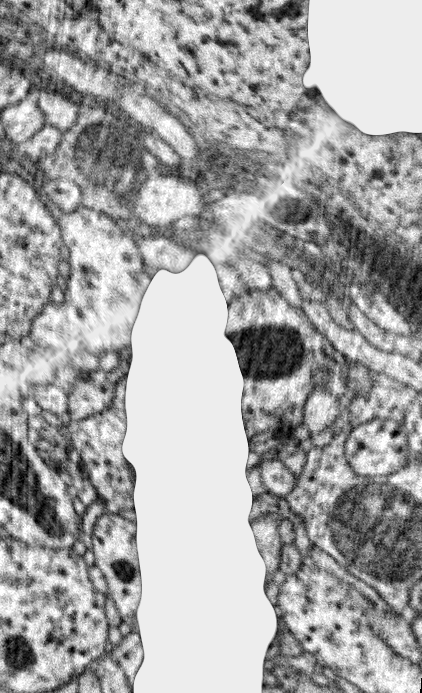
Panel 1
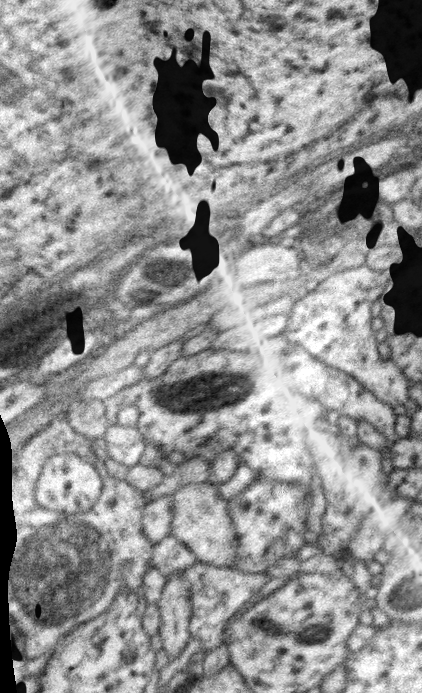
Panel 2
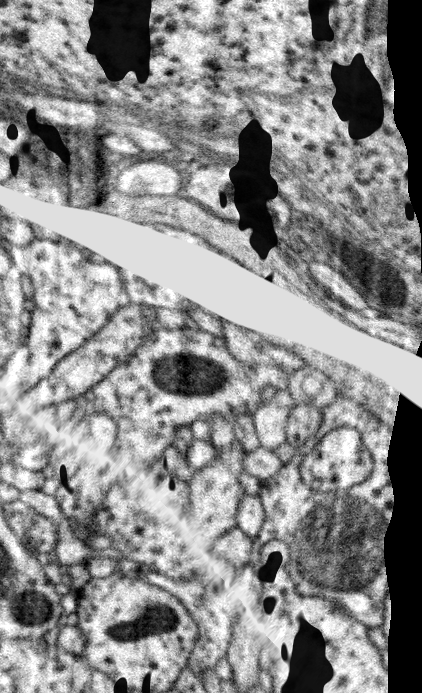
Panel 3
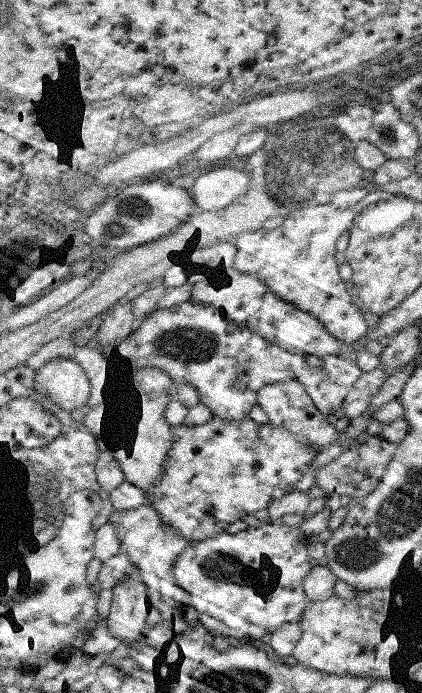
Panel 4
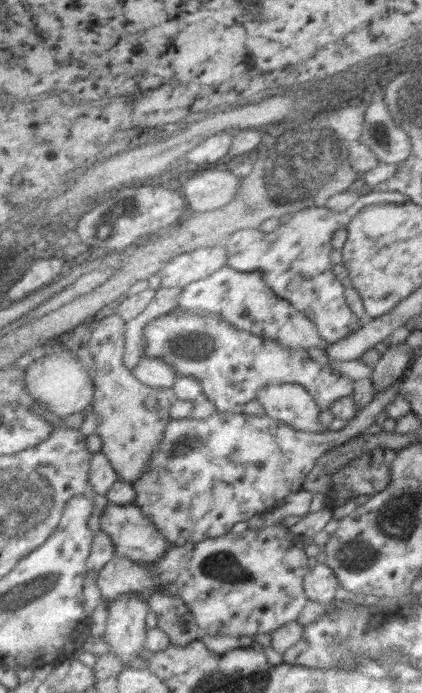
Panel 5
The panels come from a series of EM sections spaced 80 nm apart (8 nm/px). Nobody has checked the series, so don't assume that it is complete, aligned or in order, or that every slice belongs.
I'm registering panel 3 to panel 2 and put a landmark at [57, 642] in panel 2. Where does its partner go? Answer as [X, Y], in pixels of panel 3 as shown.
[346, 612]

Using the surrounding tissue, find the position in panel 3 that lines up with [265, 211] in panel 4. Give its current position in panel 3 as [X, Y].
[116, 208]

